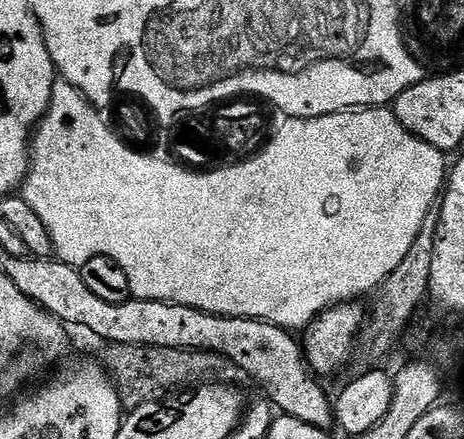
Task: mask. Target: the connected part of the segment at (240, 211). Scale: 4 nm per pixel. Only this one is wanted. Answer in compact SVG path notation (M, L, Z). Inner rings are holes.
M58 82L55 83L52 90L52 102L48 106L46 116L38 123L38 127L33 133L32 147L30 149L30 172L26 176L26 183L20 189L20 194L26 199L28 206L32 206L32 210L36 210L40 222L44 222L44 226L48 226L48 234L52 234L54 253L57 259L61 260L63 264L71 264L79 270L88 262L92 262L92 258L103 256L109 260L114 260L120 266L120 270L124 270L124 274L128 274L130 295L135 300L159 300L169 304L192 306L196 310L211 312L217 316L239 316L240 318L252 318L253 320L267 320L268 323L287 330L295 330L294 328L302 330L309 326L327 308L332 308L335 304L357 301L362 298L358 296L364 295L365 292L371 291L370 293L373 293L396 270L396 266L400 265L405 254L411 249L412 242L416 241L416 236L420 232L424 218L428 215L428 210L431 210L434 204L439 203L444 191L444 185L448 179L448 160L447 164L446 160L447 157L436 146L424 142L412 135L411 132L406 131L406 127L397 120L393 111L386 107L382 112L364 112L362 116L330 114L330 120L310 120L310 124L286 124L286 128L282 128L282 136L278 136L278 140L274 140L274 148L270 148L270 152L266 152L266 156L262 156L262 160L254 160L254 164L246 164L246 168L234 168L234 172L221 172L219 176L186 176L184 173L178 172L178 168L166 168L166 164L154 164L154 160L142 160L142 156L130 156L130 152L126 152L126 148L122 148L122 144L118 144L118 140L114 140L114 136L110 136L110 132L106 132L106 128L102 128L102 124L98 124L94 112L90 112L90 108L86 108L86 104L82 104L80 90L71 84Z

